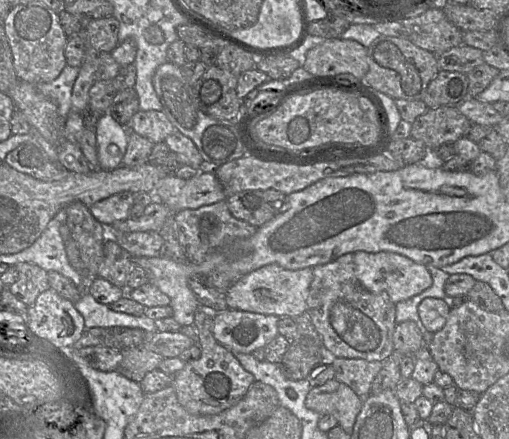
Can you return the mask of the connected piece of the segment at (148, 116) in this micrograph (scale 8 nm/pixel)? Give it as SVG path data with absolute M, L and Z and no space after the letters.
M141 111L135 113L127 129L147 138L152 143L163 142L176 129L163 111Z

